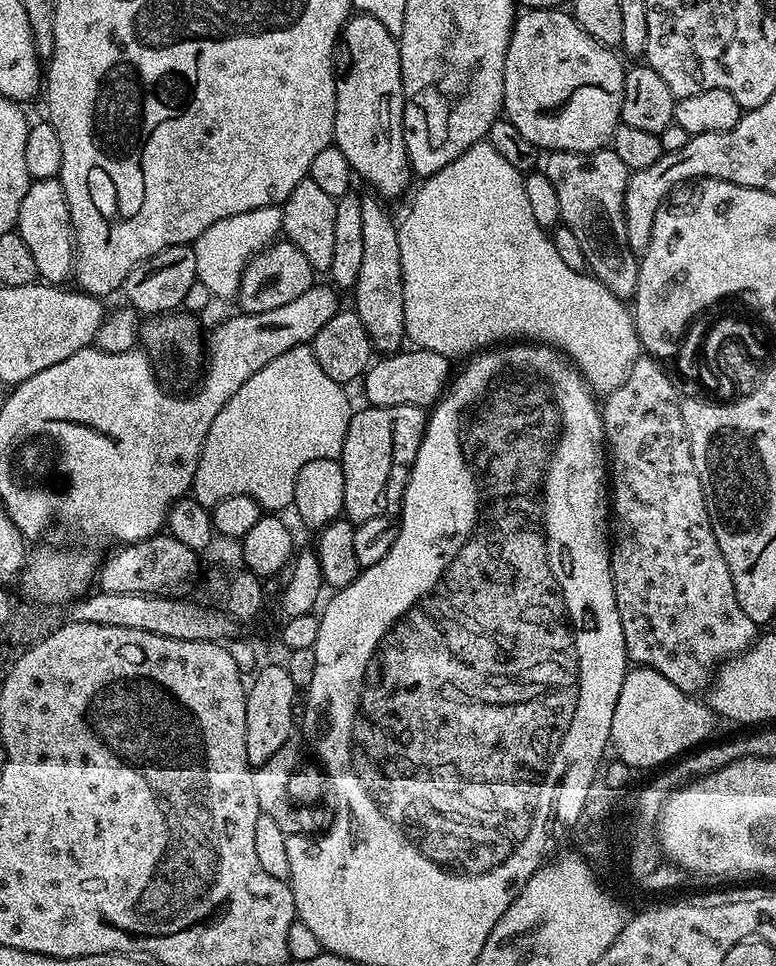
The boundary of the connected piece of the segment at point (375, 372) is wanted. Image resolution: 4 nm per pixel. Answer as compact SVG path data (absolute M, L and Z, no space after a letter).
M413 347L412 352L397 350L384 354L369 367L362 377L364 396L373 408L386 406L402 406L413 404L425 410L431 409L436 401L444 395L453 375L453 361L442 354L434 354L434 350Z

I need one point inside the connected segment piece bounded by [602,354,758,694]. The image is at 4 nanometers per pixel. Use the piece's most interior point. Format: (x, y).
(680, 617)

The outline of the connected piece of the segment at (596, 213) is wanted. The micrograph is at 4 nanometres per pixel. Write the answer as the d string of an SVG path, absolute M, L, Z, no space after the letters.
M608 146L593 152L549 151L542 170L558 194L560 224L569 228L574 239L582 245L587 271L618 299L631 301L638 286L640 262L626 238L624 199L630 175L626 162Z

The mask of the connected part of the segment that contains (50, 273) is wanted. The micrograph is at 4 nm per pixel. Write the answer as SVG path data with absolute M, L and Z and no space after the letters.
M59 179L32 180L29 183L26 198L22 198L22 206L18 210L15 231L20 233L22 242L26 242L30 249L30 255L34 257L34 266L38 266L38 277L41 281L60 286L65 283L64 279L67 276L69 279L73 275L72 219Z

